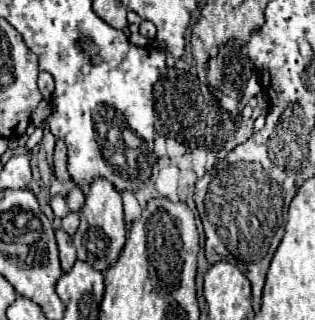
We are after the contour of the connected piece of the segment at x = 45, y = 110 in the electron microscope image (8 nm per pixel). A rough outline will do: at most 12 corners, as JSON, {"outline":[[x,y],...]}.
{"outline":[[43,99],[31,115],[38,126],[52,112],[50,99]]}

